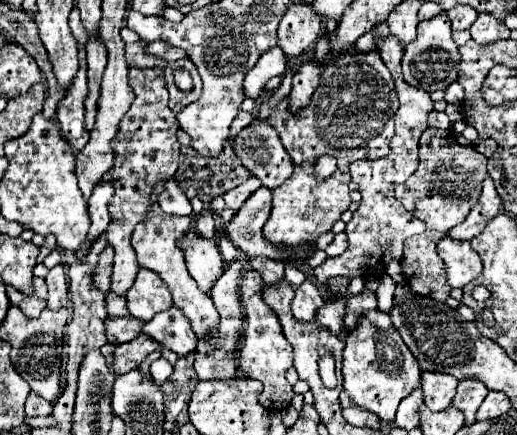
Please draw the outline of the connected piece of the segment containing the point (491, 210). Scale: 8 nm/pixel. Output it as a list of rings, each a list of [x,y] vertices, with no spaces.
[[[487,176],[483,186],[481,186],[481,198],[477,202],[477,206],[469,212],[469,216],[451,230],[451,238],[459,240],[459,242],[469,242],[471,238],[475,238],[475,234],[483,232],[483,228],[487,226],[487,222],[491,222],[491,218],[495,218],[499,214],[499,206],[501,206],[501,198],[495,190],[493,180]]]

